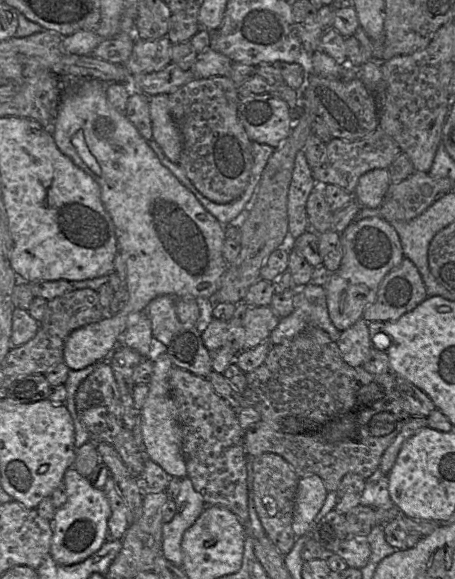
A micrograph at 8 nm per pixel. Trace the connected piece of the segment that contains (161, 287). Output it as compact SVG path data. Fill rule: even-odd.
M61 78L61 80L62 82L59 102L59 113L54 124L52 125L51 133L53 135L53 139L56 145L58 146L58 149L63 154L68 156L79 168L81 168L92 178L94 178L94 180L99 184L101 188L101 199L112 219L114 231L117 238L118 249L122 255L123 261L126 266L126 288L129 293L129 299L127 301L127 304L120 312L111 316L106 315L98 322L91 323L74 330L65 340L63 351L63 360L65 364L72 370L81 370L89 365L92 365L96 362L105 359L106 357L110 357L114 349L118 346L118 337L128 327L128 319L130 318L130 316L135 313L144 312L145 308L148 306L150 301L156 298L157 296L172 295L173 297L180 297L185 295L191 295L195 298L208 299L218 290L221 278L228 267L228 262L224 258L224 244L226 239L225 226L223 226L210 212L208 212L204 208L204 206L199 202L196 196L187 187L185 187L168 168L166 168L161 163L161 161L159 160L153 149L150 147L148 142L140 135L137 128L129 121L126 115L122 112L117 111L110 105L106 96L106 83L95 78ZM79 130L83 131L87 147L99 164L100 169L97 173L93 172L83 162L83 160L77 153L75 147L71 142L72 137Z

